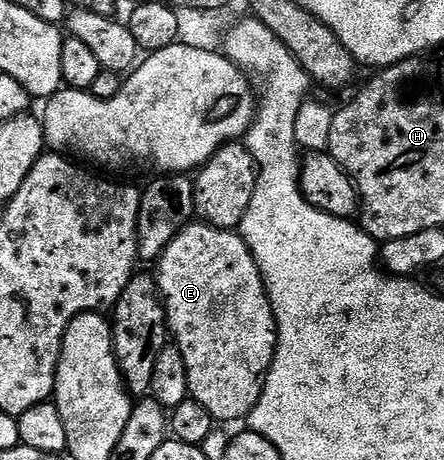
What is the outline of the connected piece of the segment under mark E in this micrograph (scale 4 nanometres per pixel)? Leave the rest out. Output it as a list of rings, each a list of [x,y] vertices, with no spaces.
[[[190,223],[171,239],[155,268],[168,332],[187,363],[192,400],[203,403],[217,423],[248,418],[277,350],[277,320],[247,243],[240,232]]]

